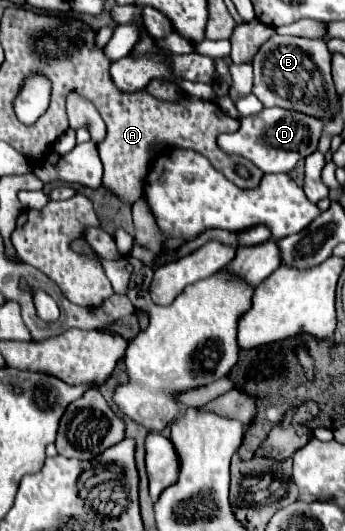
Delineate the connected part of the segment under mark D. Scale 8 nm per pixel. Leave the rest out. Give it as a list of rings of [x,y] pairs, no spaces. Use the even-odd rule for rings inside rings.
[[[272,107],[262,109],[258,115],[242,119],[240,129],[236,133],[220,135],[218,147],[226,155],[240,155],[252,161],[264,173],[290,173],[300,159],[316,151],[320,133],[322,133],[322,121],[316,121],[296,111]]]

